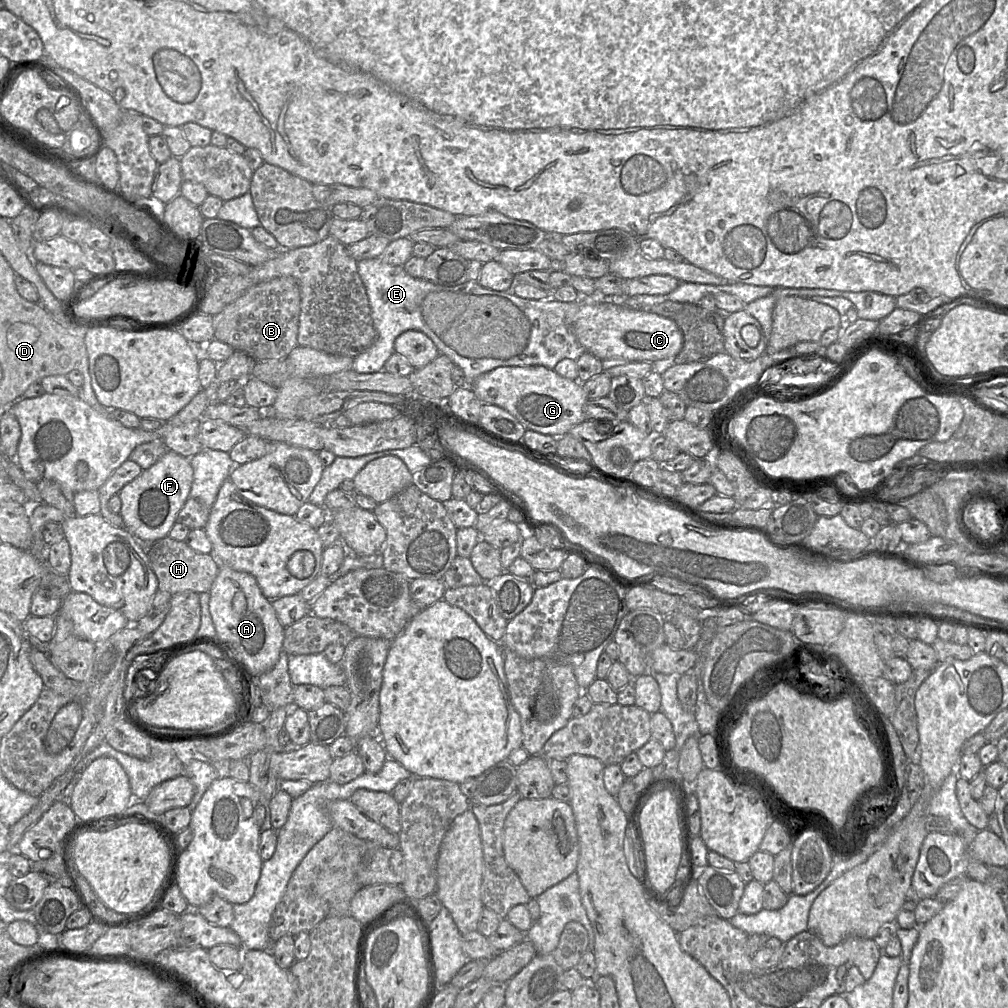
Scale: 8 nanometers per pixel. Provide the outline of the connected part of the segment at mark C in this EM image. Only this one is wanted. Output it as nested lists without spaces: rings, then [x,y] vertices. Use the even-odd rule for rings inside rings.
[[[587,303],[574,317],[574,333],[582,348],[599,358],[630,362],[670,363],[681,351],[683,334],[671,319],[614,303]]]

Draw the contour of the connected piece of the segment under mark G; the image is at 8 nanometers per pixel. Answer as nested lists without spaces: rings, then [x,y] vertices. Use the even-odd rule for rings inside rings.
[[[541,365],[497,367],[477,377],[472,390],[483,404],[494,404],[507,410],[526,430],[556,438],[585,420],[584,405],[588,398],[582,383]]]

